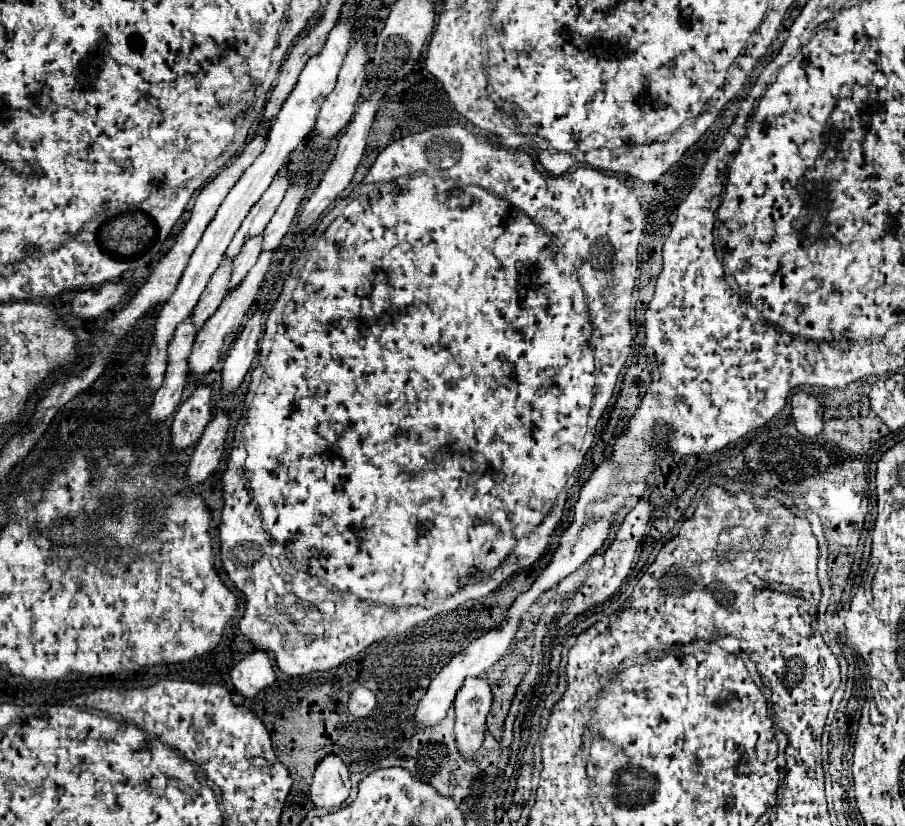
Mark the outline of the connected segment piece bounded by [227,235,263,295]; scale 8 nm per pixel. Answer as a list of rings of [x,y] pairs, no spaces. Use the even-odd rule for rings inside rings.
[[[259,235],[259,237],[255,237],[255,239],[247,241],[247,243],[243,245],[241,253],[235,257],[235,261],[233,261],[233,271],[231,271],[231,281],[229,281],[229,287],[227,287],[227,295],[233,293],[233,291],[241,285],[241,281],[247,277],[247,273],[251,271],[251,267],[257,263],[257,257],[259,257],[259,253],[261,253],[261,249],[259,249],[261,239],[263,239],[263,237]]]

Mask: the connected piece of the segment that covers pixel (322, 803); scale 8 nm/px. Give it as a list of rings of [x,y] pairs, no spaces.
[[[327,755],[313,775],[309,797],[315,807],[333,809],[339,807],[349,797],[349,769],[337,755]]]

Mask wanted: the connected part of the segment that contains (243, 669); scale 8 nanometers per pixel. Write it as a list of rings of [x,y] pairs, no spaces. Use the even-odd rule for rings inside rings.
[[[255,651],[247,655],[231,669],[229,675],[235,691],[243,697],[255,697],[261,689],[269,687],[275,681],[273,663],[269,655],[263,651]]]

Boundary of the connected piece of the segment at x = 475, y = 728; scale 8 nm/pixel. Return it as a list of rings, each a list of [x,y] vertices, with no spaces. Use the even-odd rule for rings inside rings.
[[[467,677],[455,697],[455,735],[461,757],[471,759],[475,751],[483,745],[485,737],[485,717],[491,709],[493,693],[485,679]]]

